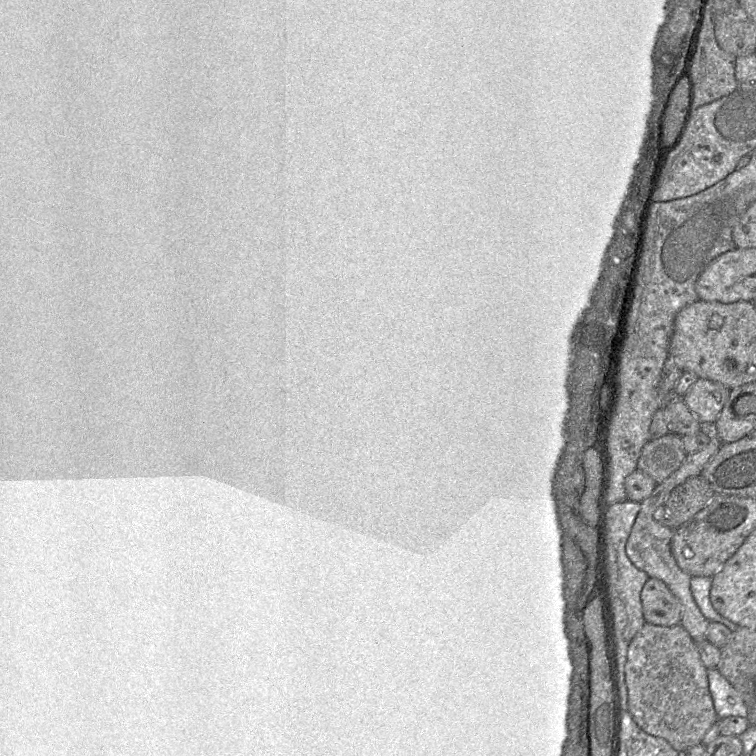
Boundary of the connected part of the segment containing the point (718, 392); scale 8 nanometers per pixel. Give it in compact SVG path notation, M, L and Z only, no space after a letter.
M699 378L682 399L704 427L712 427L729 397L729 392L730 389L719 382Z

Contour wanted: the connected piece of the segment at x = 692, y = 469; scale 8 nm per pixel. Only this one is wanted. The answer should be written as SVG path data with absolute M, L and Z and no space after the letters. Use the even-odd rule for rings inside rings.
M714 436L708 445L694 453L687 454L682 465L663 482L658 483L652 494L641 502L640 511L631 529L626 543L626 553L632 563L639 569L645 571L650 577L663 581L674 595L678 598L682 606L682 617L680 624L688 631L695 642L706 639L708 621L697 606L691 592L691 576L684 572L677 564L672 551L671 540L674 529L662 525L654 518L657 508L664 505L670 492L688 478L702 473L704 467L718 451L722 442Z

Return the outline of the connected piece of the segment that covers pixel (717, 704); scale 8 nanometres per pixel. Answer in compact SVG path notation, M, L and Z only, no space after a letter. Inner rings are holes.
M717 668L707 669L707 678L713 706L719 719L729 716L748 718L749 707Z

